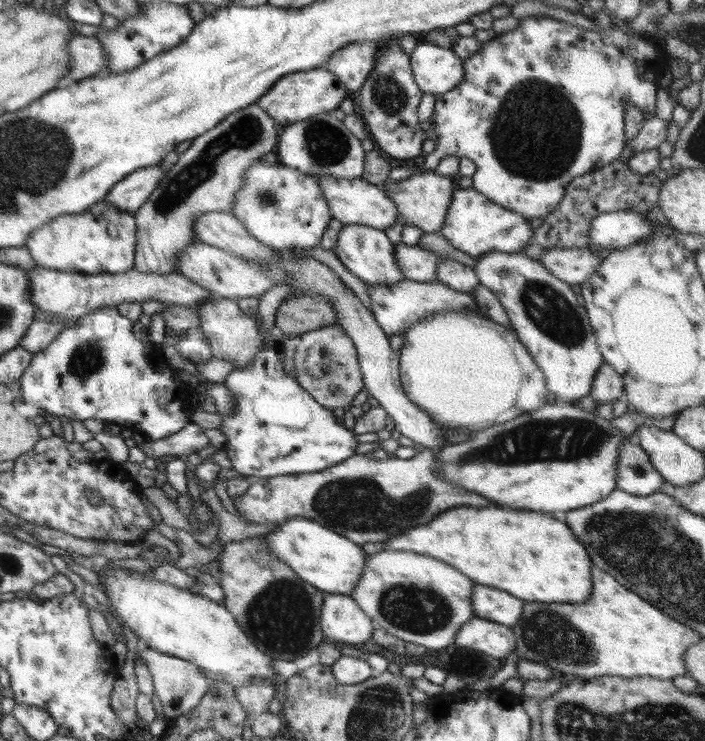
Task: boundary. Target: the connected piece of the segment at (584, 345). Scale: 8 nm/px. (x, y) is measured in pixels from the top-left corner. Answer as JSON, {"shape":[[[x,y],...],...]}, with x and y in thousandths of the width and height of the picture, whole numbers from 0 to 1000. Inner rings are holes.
{"shape":[[[695,340],[677,348],[671,359],[681,385],[694,389],[711,408],[728,440],[728,448],[756,480],[757,489],[770,499],[774,525],[791,540],[813,543],[828,537],[840,526],[845,501],[854,494],[855,483],[847,472],[847,459],[830,414],[820,409],[809,383],[789,375],[770,356],[735,340]]]}

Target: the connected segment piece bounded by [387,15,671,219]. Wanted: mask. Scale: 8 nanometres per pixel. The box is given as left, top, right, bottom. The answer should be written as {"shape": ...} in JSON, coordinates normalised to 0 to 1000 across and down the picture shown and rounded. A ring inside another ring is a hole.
{"shape":[[[772,22],[742,23],[736,27],[733,38],[718,45],[706,46],[696,55],[685,58],[685,65],[674,70],[668,77],[664,77],[657,84],[658,103],[654,105],[652,113],[645,120],[637,121],[630,127],[617,128],[617,143],[613,157],[610,157],[610,171],[621,185],[618,201],[610,208],[601,208],[593,221],[569,223],[563,221],[550,236],[552,246],[565,248],[582,238],[587,238],[590,232],[616,231],[620,221],[627,217],[627,213],[647,211],[650,215],[664,213],[675,223],[675,233],[670,238],[671,256],[681,259],[692,270],[705,274],[726,286],[739,289],[743,294],[769,294],[780,289],[797,270],[797,266],[804,256],[806,248],[814,240],[835,235],[861,223],[871,216],[885,215],[889,209],[888,189],[887,189],[887,154],[888,143],[894,143],[919,150],[922,154],[930,154],[930,127],[933,127],[933,116],[930,107],[936,105],[942,96],[949,97],[950,77],[935,57],[923,55],[913,46],[908,46],[894,38],[896,47],[878,39],[872,35],[864,40],[851,38],[850,42],[837,42],[835,39],[820,38],[801,28],[794,28]]]}

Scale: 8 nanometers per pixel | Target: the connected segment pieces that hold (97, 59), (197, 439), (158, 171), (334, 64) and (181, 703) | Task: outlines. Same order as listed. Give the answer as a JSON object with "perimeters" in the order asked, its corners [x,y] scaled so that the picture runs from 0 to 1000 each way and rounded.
{"perimeters":[[[[108,46],[95,62],[98,70],[98,97],[87,105],[79,120],[95,117],[116,107],[149,100],[155,85],[152,70],[135,50]]],[[[272,570],[257,582],[227,594],[207,595],[197,605],[210,618],[224,619],[235,614],[268,614],[294,602],[298,599],[289,579]]],[[[227,220],[193,229],[165,251],[159,251],[146,270],[160,275],[167,283],[191,287],[221,256],[233,238],[235,232],[230,229]]],[[[505,55],[477,67],[457,92],[475,100],[496,123],[509,121],[532,88],[535,58]]],[[[193,865],[191,872],[196,887],[203,889],[210,899],[210,906],[217,915],[221,939],[227,942],[234,966],[245,973],[250,968],[277,955],[295,931],[298,919],[298,915],[285,906],[284,900],[267,891],[244,885],[244,883],[220,880],[214,876],[207,877],[200,865]]]]}

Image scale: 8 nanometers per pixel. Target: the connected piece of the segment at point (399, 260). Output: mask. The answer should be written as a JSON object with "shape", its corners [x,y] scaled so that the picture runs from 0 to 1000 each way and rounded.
{"shape":[[[562,331],[562,355],[566,364],[579,378],[593,381],[618,379],[621,358],[630,350],[613,339],[589,332]]]}

